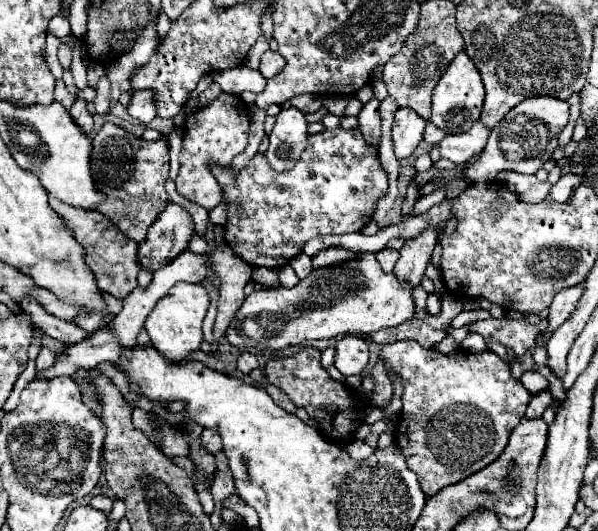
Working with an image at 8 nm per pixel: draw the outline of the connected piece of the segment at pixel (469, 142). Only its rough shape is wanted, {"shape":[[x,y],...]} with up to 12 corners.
{"shape":[[475,123],[467,133],[445,135],[441,157],[465,163],[481,153],[491,129]]}

